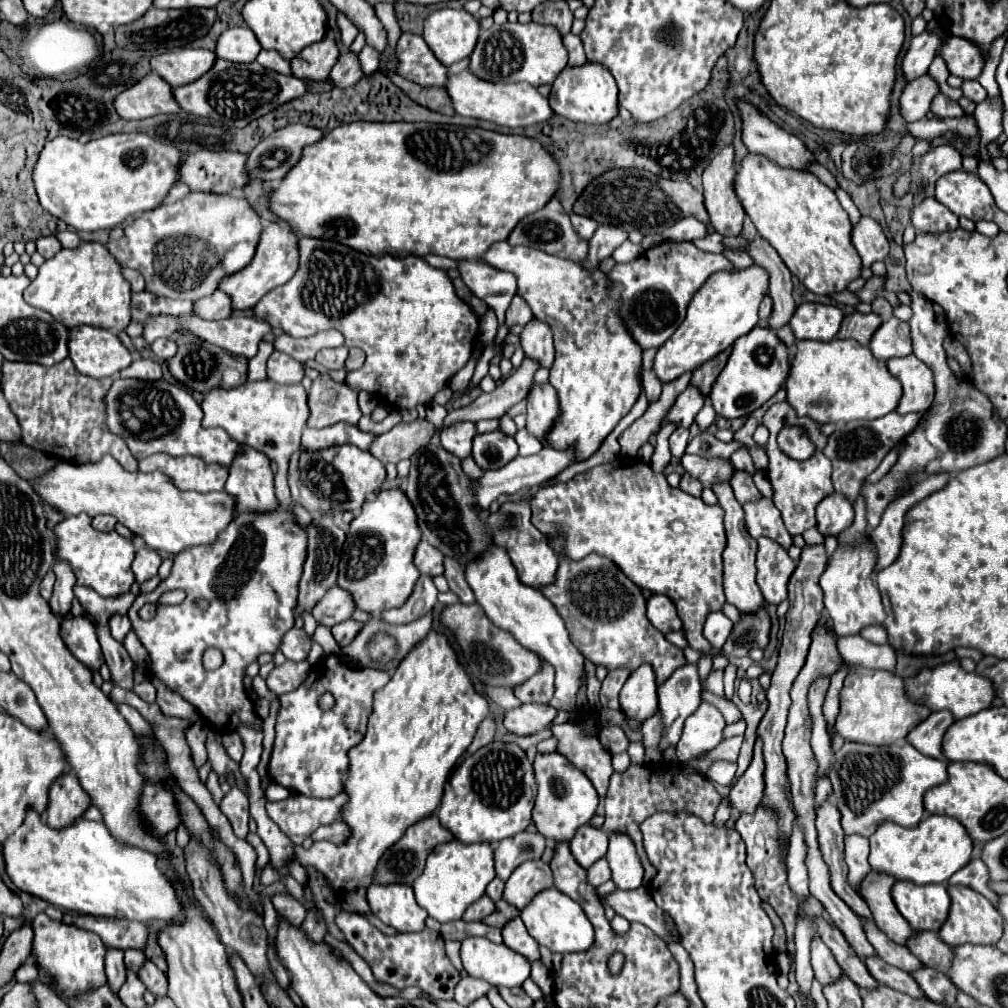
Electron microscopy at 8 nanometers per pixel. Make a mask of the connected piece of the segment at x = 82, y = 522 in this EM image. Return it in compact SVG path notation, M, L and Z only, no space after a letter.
M84 513L72 515L56 525L56 557L66 559L76 575L78 585L92 587L102 597L118 597L130 591L134 573L130 571L136 557L136 547L130 539L122 537L116 531L98 531L92 527L92 519Z

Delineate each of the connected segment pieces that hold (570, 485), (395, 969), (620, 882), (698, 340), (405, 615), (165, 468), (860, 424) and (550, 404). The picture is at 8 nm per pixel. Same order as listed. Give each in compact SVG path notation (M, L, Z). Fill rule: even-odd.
M616 457L610 463L598 465L582 475L576 475L568 483L558 483L554 487L542 487L532 499L532 523L546 535L552 537L562 533L566 537L568 555L582 559L588 553L596 551L610 557L636 581L642 589L652 593L668 595L678 615L688 629L690 647L702 651L698 663L700 681L706 683L712 673L712 657L708 655L710 643L702 635L702 625L712 611L720 611L726 603L722 587L722 551L726 547L726 529L724 529L724 509L720 505L708 505L700 497L684 493L680 487L670 487L664 473L654 473L648 463L636 457Z
M348 911L336 915L336 925L346 935L346 941L352 945L352 949L368 961L374 977L380 983L388 983L396 989L416 985L434 999L442 999L442 1001L454 999L454 987L460 981L460 973L446 957L444 939L440 937L440 933L432 929L422 929L418 933L396 933L386 937L378 933L364 917Z
M612 835L606 859L612 869L612 881L618 885L618 889L632 891L642 885L644 869L640 865L636 849L628 837Z
M752 263L746 269L718 271L700 287L688 305L688 315L676 333L658 349L654 359L654 373L662 383L694 371L698 365L728 349L738 337L746 335L758 323L758 307L768 293L768 273Z
M420 575L420 579L418 579L412 595L406 599L406 603L398 609L388 609L388 611L380 613L380 619L390 625L406 625L410 621L416 621L424 613L434 609L436 595L438 595L438 589L434 587L432 577Z
M154 453L138 465L140 471L162 471L164 475L172 477L172 481L176 481L176 487L198 493L224 491L224 483L228 479L228 469L224 465L206 463L194 455L172 457L166 453Z
M892 411L874 421L850 421L842 429L834 431L828 437L828 443L824 447L824 455L832 461L834 491L844 495L848 501L856 503L862 481L880 465L880 461L896 447L896 443L900 443L918 425L920 417L922 417L922 413L900 415L900 413Z
M534 385L528 395L528 419L526 429L540 443L544 443L552 425L560 419L560 401L552 385Z

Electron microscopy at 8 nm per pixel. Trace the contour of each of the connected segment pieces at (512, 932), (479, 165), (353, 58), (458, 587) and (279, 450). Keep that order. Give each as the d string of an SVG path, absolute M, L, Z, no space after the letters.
M514 917L512 921L508 921L502 927L502 939L504 939L506 947L514 949L516 953L524 955L526 959L530 959L530 961L540 959L538 943L528 935L528 931L524 929L524 923L520 921L520 917Z
M354 121L348 125L340 125L324 135L324 141L318 141L316 145L310 145L310 149L304 149L304 157L298 161L298 165L284 177L282 185L272 193L270 199L270 209L284 221L292 225L292 231L298 235L310 235L310 237L324 237L332 239L338 243L344 243L348 247L356 247L362 253L372 253L372 255L382 255L382 253L392 253L392 255L418 255L424 257L428 253L434 255L444 255L450 259L480 259L492 243L508 239L510 231L518 225L520 219L526 215L536 213L542 209L560 189L560 165L552 157L552 153L540 145L538 139L534 137L524 137L524 135L504 135L480 127L460 127L460 125L438 125L438 123L372 123L372 121Z
M352 51L342 53L338 57L338 63L334 65L334 69L330 73L330 79L336 83L336 87L342 87L342 89L356 85L362 77L364 77L364 71L360 67L358 55L352 53Z
M444 561L444 567L446 567L446 573L444 577L448 579L450 583L450 591L458 595L458 599L462 603L476 603L476 597L474 597L474 591L470 589L468 581L466 581L466 575L464 575L464 569L460 565L456 565L456 561Z
M270 379L246 381L236 389L214 389L202 401L204 427L222 427L236 443L246 443L268 455L278 465L276 471L276 497L282 509L291 509L292 497L288 489L288 461L300 449L302 429L310 417L308 393L298 385L278 385Z

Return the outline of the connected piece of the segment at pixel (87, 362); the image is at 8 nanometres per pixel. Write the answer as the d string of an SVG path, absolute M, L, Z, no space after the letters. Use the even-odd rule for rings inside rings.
M80 325L70 331L70 359L76 371L88 377L112 377L132 363L132 353L106 329Z

